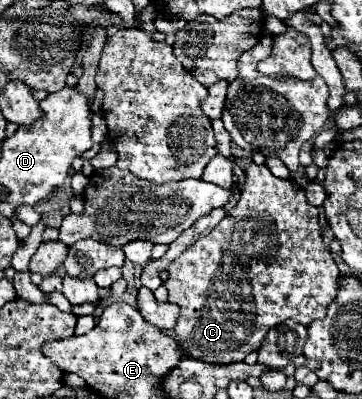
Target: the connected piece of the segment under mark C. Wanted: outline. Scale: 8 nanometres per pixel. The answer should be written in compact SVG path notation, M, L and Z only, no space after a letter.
M249 164L245 168L243 192L241 192L241 200L237 202L237 206L209 234L199 238L181 256L177 256L169 264L167 272L169 272L169 278L163 282L163 286L169 292L169 302L173 302L181 308L181 316L179 316L179 322L175 326L175 334L179 336L179 344L183 346L185 356L195 358L195 360L203 360L203 362L207 362L207 358L203 354L249 354L249 352L259 350L267 330L271 330L271 326L279 324L279 320L291 318L291 320L295 320L303 326L309 326L313 320L325 318L327 306L331 304L331 298L335 298L335 286L339 286L339 268L337 268L335 260L331 258L331 252L327 250L327 246L323 242L323 234L321 234L321 228L319 228L319 210L315 206L307 204L305 192L301 188L295 188L293 182L289 182L289 180L275 178L265 164L263 166Z

